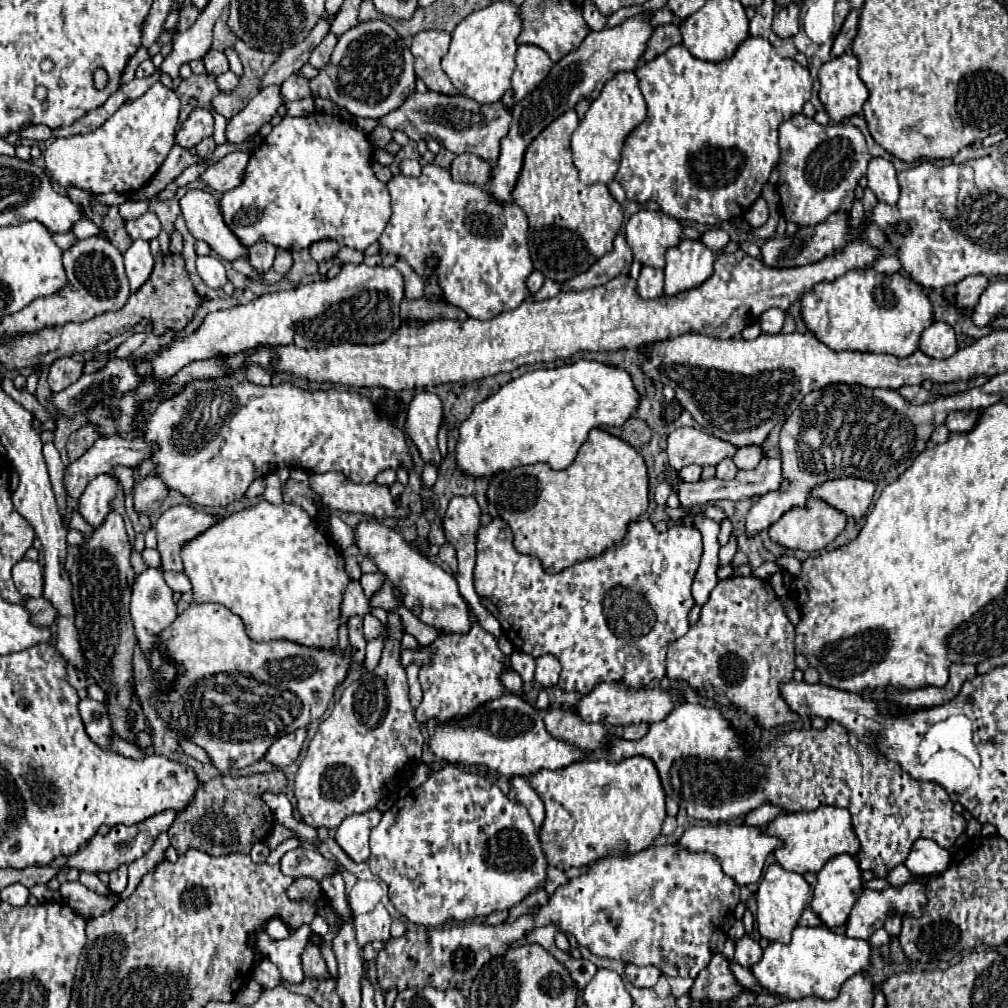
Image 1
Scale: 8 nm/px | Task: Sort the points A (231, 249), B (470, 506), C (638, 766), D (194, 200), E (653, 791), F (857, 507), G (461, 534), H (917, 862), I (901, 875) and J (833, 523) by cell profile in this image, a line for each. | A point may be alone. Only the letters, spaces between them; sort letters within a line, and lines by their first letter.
A D
B G
C E
F
H
I
J

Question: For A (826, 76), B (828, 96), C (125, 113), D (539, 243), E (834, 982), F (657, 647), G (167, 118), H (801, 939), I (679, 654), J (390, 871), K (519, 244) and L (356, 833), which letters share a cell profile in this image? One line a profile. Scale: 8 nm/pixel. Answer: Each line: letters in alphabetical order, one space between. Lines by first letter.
A B
C G
D
E H
F
I
J
K
L

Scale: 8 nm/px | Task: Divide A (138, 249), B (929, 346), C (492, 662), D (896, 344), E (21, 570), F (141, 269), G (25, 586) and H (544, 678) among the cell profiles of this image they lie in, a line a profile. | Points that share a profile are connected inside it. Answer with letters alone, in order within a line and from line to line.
A F
B
C
D
E G
H

